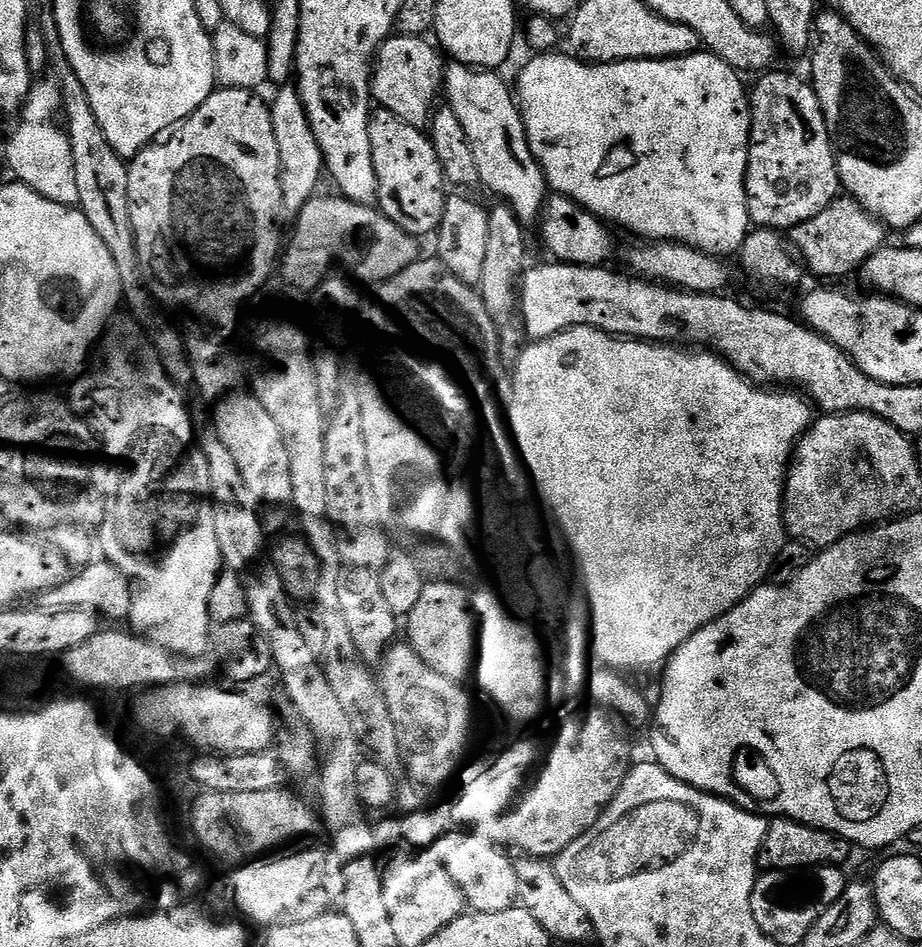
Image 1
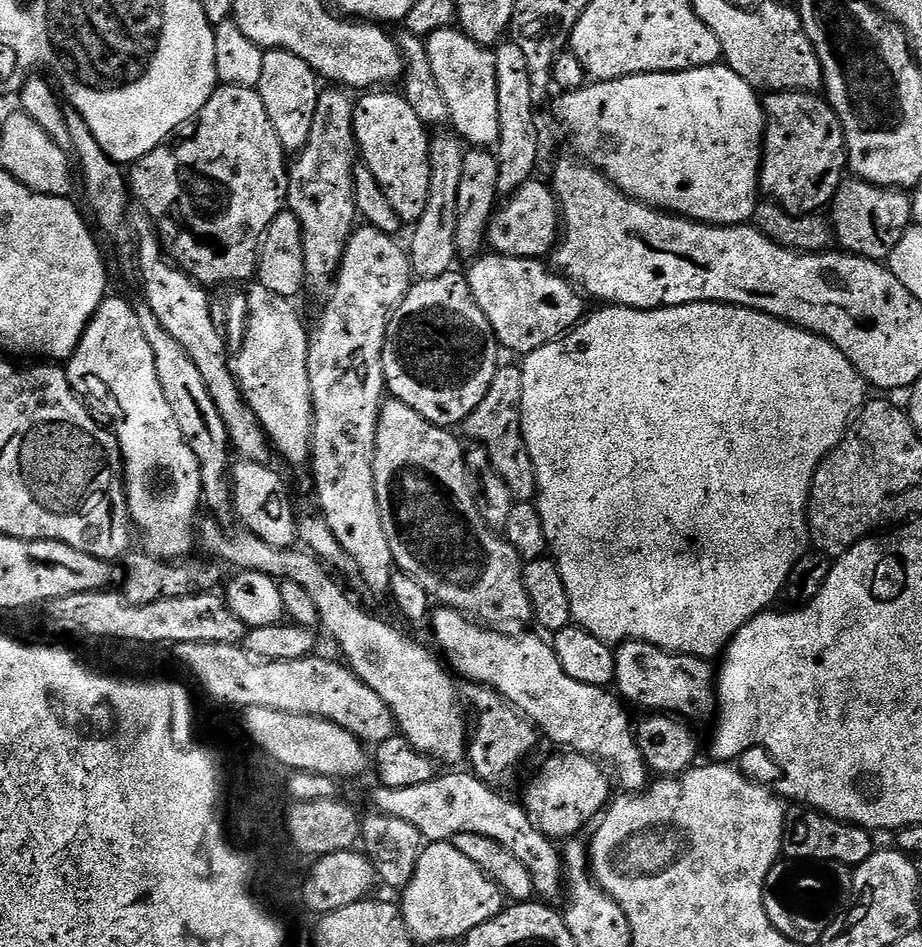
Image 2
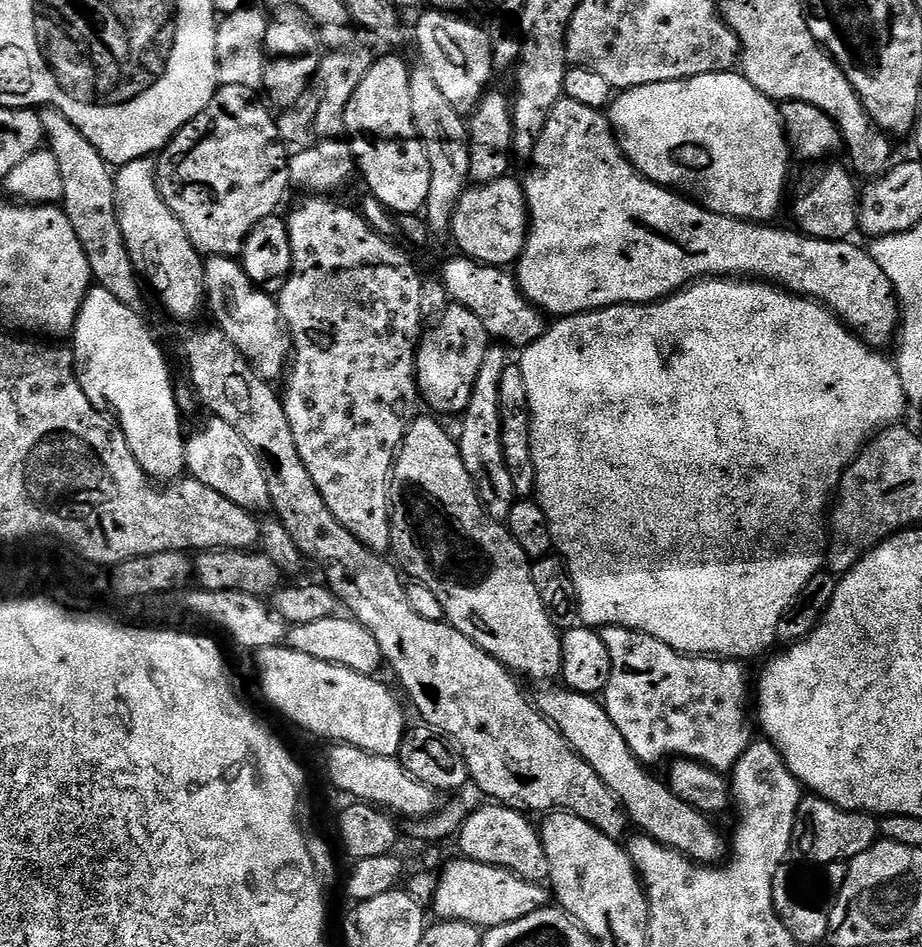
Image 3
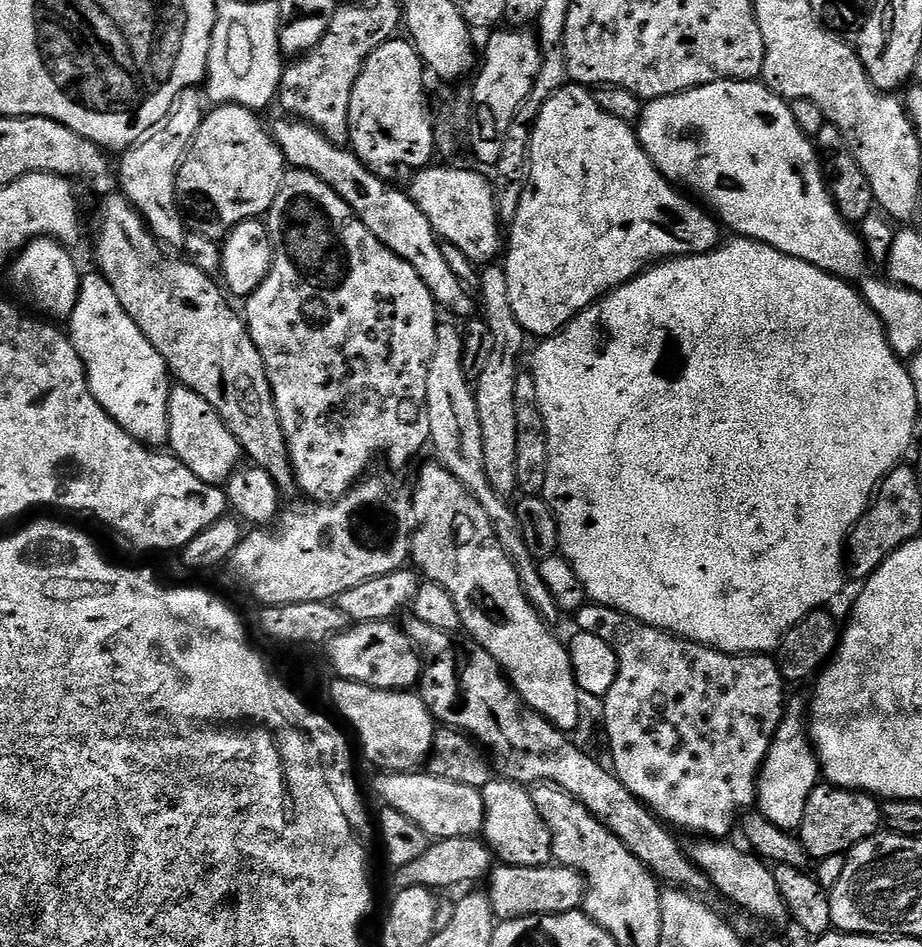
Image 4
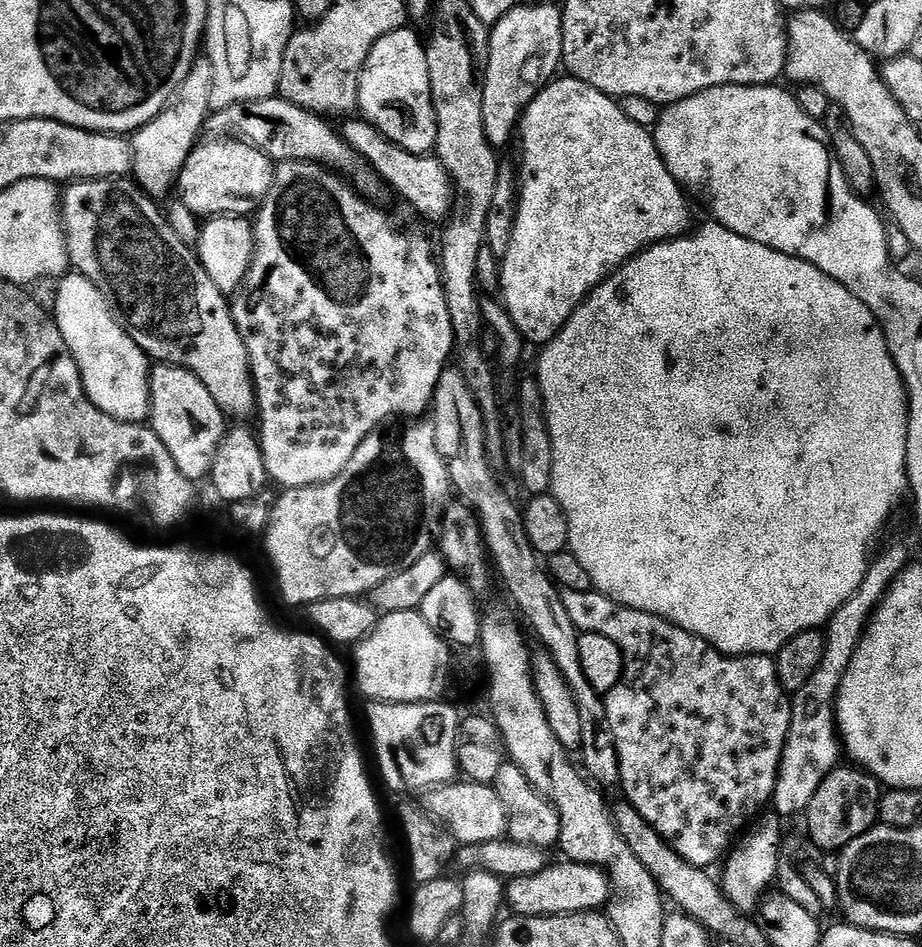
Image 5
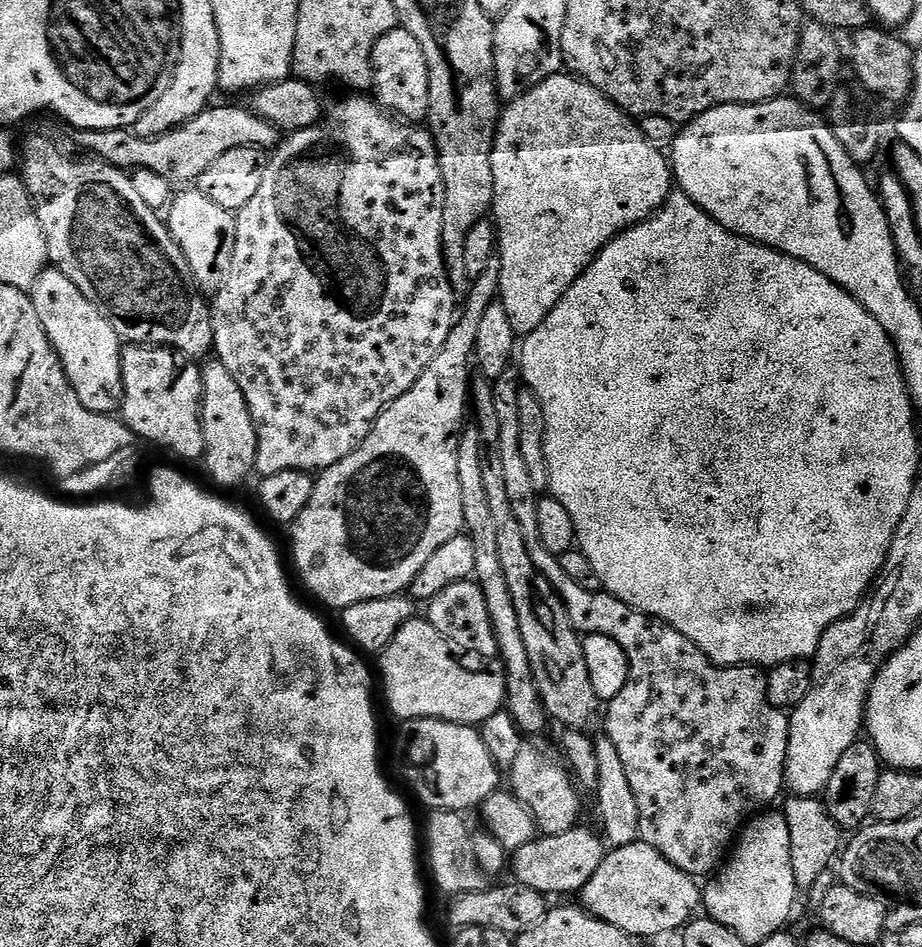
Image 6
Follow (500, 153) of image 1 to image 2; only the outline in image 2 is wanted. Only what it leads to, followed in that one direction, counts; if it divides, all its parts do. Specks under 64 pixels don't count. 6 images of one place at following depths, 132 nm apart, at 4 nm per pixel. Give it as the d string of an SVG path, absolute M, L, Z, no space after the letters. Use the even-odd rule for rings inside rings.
M459 27L443 28L431 32L426 38L430 66L434 70L442 95L446 97L446 106L450 106L450 124L457 136L469 145L478 148L495 146L500 141L500 126L498 124L498 70L494 70L495 51L491 47L474 42Z

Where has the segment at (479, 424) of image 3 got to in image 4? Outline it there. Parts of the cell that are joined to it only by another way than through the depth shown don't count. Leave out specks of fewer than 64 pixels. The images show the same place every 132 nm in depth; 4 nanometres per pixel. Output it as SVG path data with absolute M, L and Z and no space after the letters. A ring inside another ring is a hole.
M488 262L483 265L478 300L484 303L482 316L490 330L490 358L486 358L474 380L478 414L484 431L484 469L496 493L508 498L511 492L517 491L518 414L514 386L522 371L520 355L524 352L526 333L518 318L514 318L514 306L510 306L510 286L506 286L503 263Z

